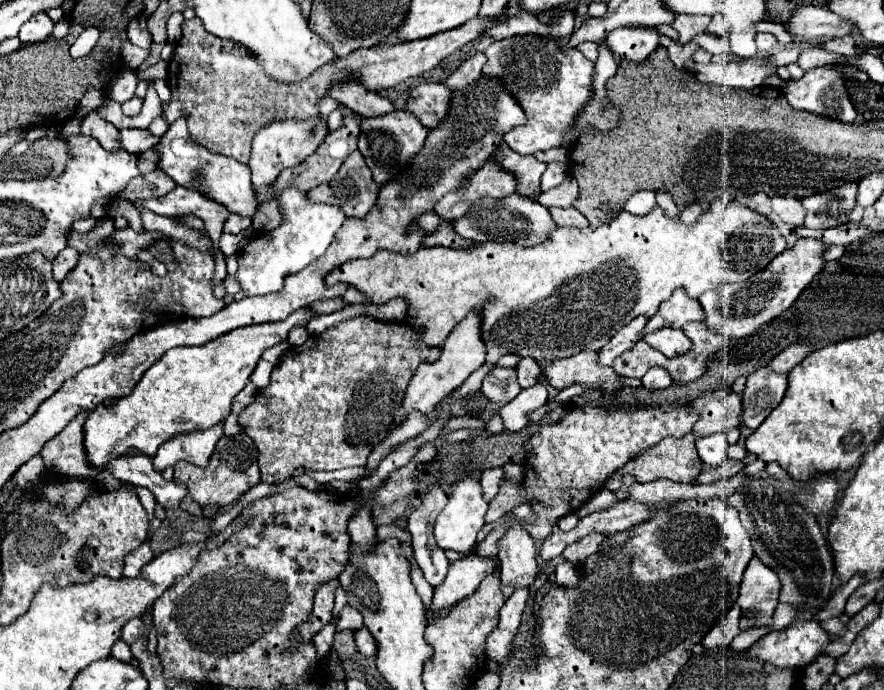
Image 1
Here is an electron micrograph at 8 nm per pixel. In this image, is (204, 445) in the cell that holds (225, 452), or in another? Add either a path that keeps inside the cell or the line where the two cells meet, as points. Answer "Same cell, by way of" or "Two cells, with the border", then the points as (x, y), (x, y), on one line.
Two cells, with the border (174, 467), (177, 462), (185, 461), (205, 469), (206, 465), (209, 465), (209, 460), (215, 451), (216, 445), (224, 435)

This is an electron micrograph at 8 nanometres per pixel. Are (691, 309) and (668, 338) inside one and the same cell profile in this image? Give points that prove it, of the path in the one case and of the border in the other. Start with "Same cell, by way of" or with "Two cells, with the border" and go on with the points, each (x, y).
Two cells, with the border (643, 339), (647, 334), (656, 332), (661, 328), (671, 327), (674, 329), (683, 329)

